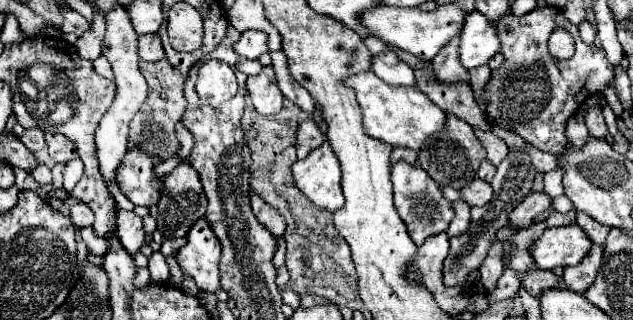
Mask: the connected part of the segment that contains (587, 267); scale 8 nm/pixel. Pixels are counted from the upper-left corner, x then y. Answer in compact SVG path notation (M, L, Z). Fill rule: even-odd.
M593 244L589 254L577 266L565 268L565 274L563 274L565 286L573 292L583 294L583 290L587 290L593 284L601 266L601 258L603 258L603 248L599 244Z

